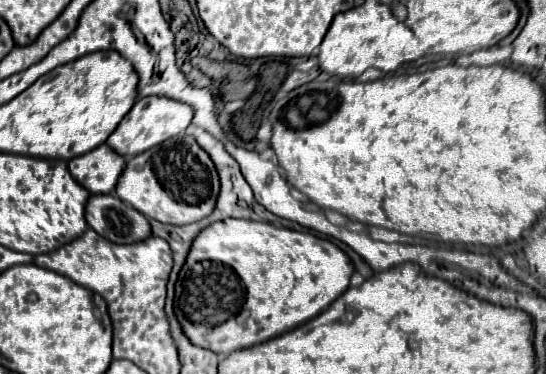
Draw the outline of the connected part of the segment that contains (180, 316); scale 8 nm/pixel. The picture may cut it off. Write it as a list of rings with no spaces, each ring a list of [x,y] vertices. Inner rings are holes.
[[[229,218],[201,230],[193,240],[189,256],[179,272],[173,310],[183,334],[193,340],[195,346],[227,356],[309,322],[349,288],[351,274],[351,260],[329,240],[317,238],[311,232],[275,228],[267,222]]]

